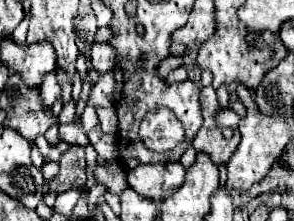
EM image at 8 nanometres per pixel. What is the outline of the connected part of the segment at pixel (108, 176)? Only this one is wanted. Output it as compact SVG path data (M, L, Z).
M107 160L105 166L95 168L95 184L101 184L111 194L119 194L123 188L127 188L127 174L121 170L121 166L115 160Z

